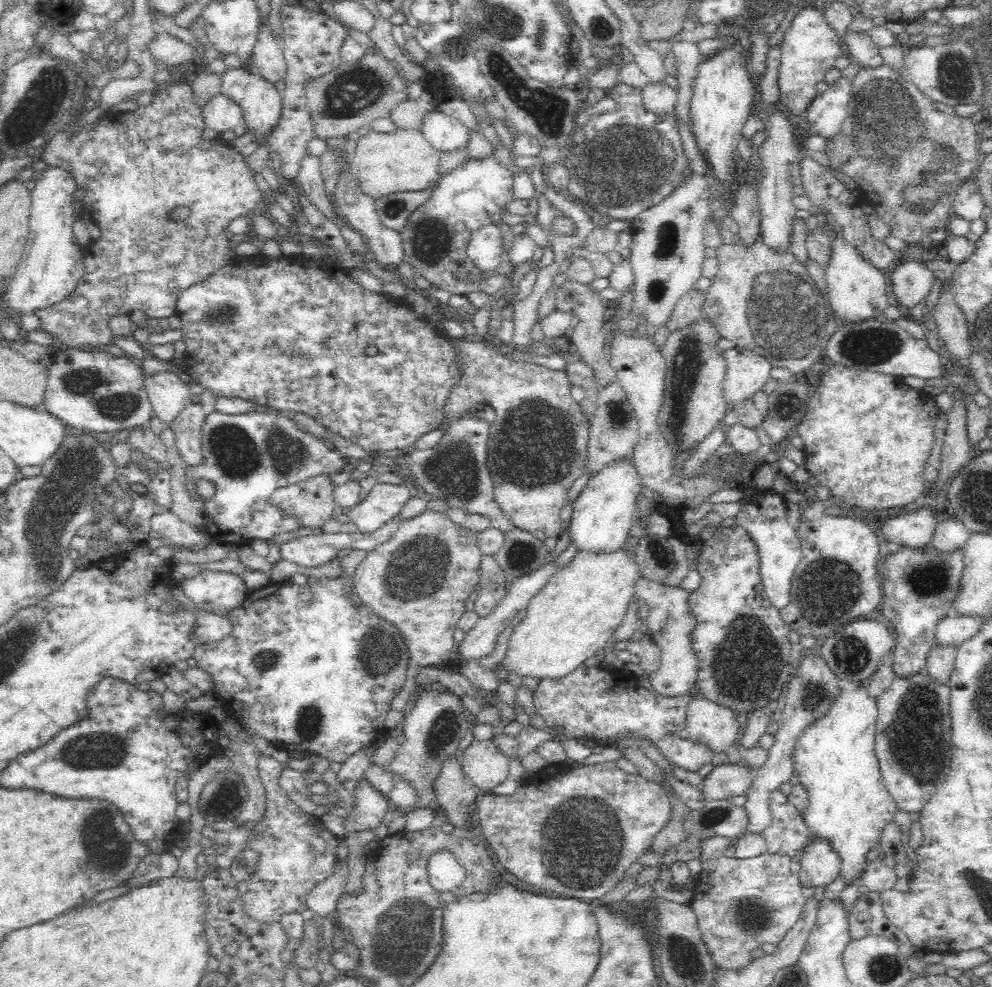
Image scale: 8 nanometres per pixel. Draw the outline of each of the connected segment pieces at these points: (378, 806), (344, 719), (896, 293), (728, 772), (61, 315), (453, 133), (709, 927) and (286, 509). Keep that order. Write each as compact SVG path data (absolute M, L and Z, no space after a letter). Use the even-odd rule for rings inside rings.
M363 778L359 780L353 795L353 809L342 820L345 834L368 832L380 826L386 812L390 809L387 798L376 792Z
M343 578L330 580L310 579L310 588L302 588L288 583L272 583L256 591L249 591L247 597L238 608L234 608L228 617L234 623L232 635L222 641L204 643L195 653L194 659L198 668L202 669L212 680L211 692L213 693L219 708L228 717L234 718L243 728L250 730L252 734L264 738L278 748L292 749L308 754L319 754L330 762L342 764L350 756L358 754L360 750L372 748L386 737L386 715L389 712L387 704L394 698L395 690L404 685L406 666L410 662L408 649L404 645L404 639L389 622L377 618L372 611L363 607L360 610L354 608L344 594L345 584Z
M918 260L902 263L890 274L890 290L902 314L917 308L930 290L933 273Z
M726 763L715 766L710 774L699 780L696 788L706 802L730 801L745 795L752 776L745 765Z
M191 76L183 77L181 80L168 80L168 83L156 86L152 93L150 104L138 106L136 110L131 112L116 111L108 112L106 115L103 114L98 125L93 123L92 126L90 126L88 130L84 130L78 138L67 140L63 129L64 126L59 127L38 154L38 157L43 159L49 167L56 167L56 169L68 173L68 175L75 180L77 188L84 190L84 197L81 200L82 212L86 218L97 223L101 231L100 240L98 240L98 242L89 242L86 245L87 251L84 252L84 256L89 255L94 259L94 269L92 266L87 266L88 273L80 280L78 288L74 290L74 294L70 294L68 300L60 302L60 305L52 309L37 313L41 322L40 328L53 334L55 338L58 338L68 347L79 348L90 345L97 348L105 348L109 346L112 343L111 339L113 335L108 326L108 320L112 316L122 313L130 314L135 310L140 310L146 313L150 318L157 318L158 320L176 315L175 300L180 289L202 280L236 257L233 248L229 248L229 242L227 242L225 236L226 226L228 226L234 218L246 216L250 211L263 211L266 204L265 196L256 183L256 176L244 167L244 157L235 152L232 147L229 147L228 143L206 140L201 137L204 130L203 116L200 113L200 108L196 107L196 103L194 103L193 80ZM178 206L190 207L190 218L174 219L174 217L172 217L172 212L174 212Z
M439 110L426 116L420 133L429 146L438 153L460 153L470 148L471 130L460 121L454 120Z
M766 853L754 858L736 857L708 860L701 866L698 882L695 883L694 898L690 903L697 916L697 926L701 932L713 962L722 968L740 968L751 960L750 952L762 944L778 944L790 927L802 915L807 900L800 891L797 873L791 870L793 859Z
M316 476L308 482L280 488L266 500L266 505L292 518L298 529L324 535L323 527L337 509L332 492L334 485L328 476Z

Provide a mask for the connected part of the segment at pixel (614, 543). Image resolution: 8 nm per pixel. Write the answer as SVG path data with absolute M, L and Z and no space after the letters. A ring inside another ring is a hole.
M614 464L602 474L590 478L572 505L572 520L565 526L572 548L578 555L616 555L628 540L637 515L636 499L640 496L640 480L631 464Z

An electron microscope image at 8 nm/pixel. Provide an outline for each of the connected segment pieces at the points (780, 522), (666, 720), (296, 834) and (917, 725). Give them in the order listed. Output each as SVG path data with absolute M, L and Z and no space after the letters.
M774 487L756 488L750 496L740 500L738 514L732 517L734 525L744 529L744 533L752 541L756 557L758 557L758 573L762 585L765 587L765 593L772 604L779 609L787 601L790 578L792 578L798 562L802 560L800 543L798 543L795 530L787 521L787 512L787 501L784 496L776 492Z
M582 665L566 678L542 680L533 696L537 716L543 720L551 740L560 745L564 740L578 740L584 736L591 736L605 744L617 732L630 729L648 737L650 742L662 747L666 755L680 767L692 772L710 762L714 754L678 736L684 728L688 696L666 698L648 691L640 685L636 676L623 667L610 669Z
M260 753L256 757L256 774L264 788L265 812L244 832L244 849L255 852L255 865L247 879L236 881L241 914L248 920L270 926L286 914L302 914L312 888L328 880L339 862L339 837L322 824L318 816L299 812L278 789L277 778L285 764Z
M926 672L918 674L918 676L912 676L912 678L898 678L894 679L888 688L883 690L880 696L875 698L875 705L877 706L877 723L875 728L875 743L874 752L877 758L877 763L881 772L881 778L883 779L884 787L888 790L893 803L896 804L896 808L899 812L915 814L920 812L920 809L932 798L936 793L936 790L941 784L948 778L951 771L951 718L949 715L949 687L938 686L936 682L930 680Z

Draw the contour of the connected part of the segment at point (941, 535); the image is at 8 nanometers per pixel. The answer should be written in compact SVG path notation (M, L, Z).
M955 517L940 522L935 529L931 543L935 554L960 553L965 548L971 534Z

